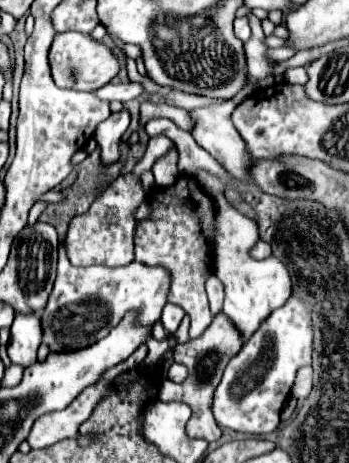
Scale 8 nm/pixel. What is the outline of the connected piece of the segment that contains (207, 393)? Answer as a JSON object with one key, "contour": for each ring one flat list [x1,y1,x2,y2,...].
{"contour":[[217,313,211,321,211,325,203,331,203,335,199,335,197,339,187,341,185,345,177,345,173,351,173,357,177,363,183,363,189,369,189,377,181,383,161,383,159,389,159,399,163,401,183,401,191,407,193,415,187,421,187,435,191,439,205,439,205,441,217,441,221,437,221,429,213,417,211,405,213,405,213,393,221,381,221,373,225,371,225,365,239,353,239,349,243,347,243,337,241,331,235,329,233,321,229,321,229,317,225,317,225,313]]}

